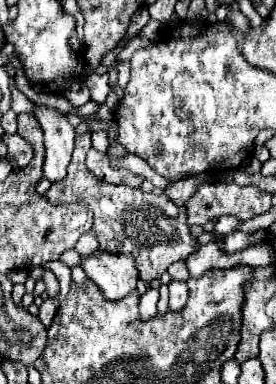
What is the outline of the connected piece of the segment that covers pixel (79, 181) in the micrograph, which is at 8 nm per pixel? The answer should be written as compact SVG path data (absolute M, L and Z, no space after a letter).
M83 133L75 137L75 151L73 159L67 167L67 177L57 181L47 191L47 199L55 205L59 203L75 203L87 201L93 209L95 223L93 231L101 243L99 249L111 253L129 253L135 259L135 269L139 271L139 279L153 281L159 279L167 267L179 259L187 259L193 253L195 239L189 235L187 217L183 207L175 207L167 195L143 193L141 189L133 189L127 185L111 185L95 179L91 171L85 167L85 155L91 149L91 135Z

